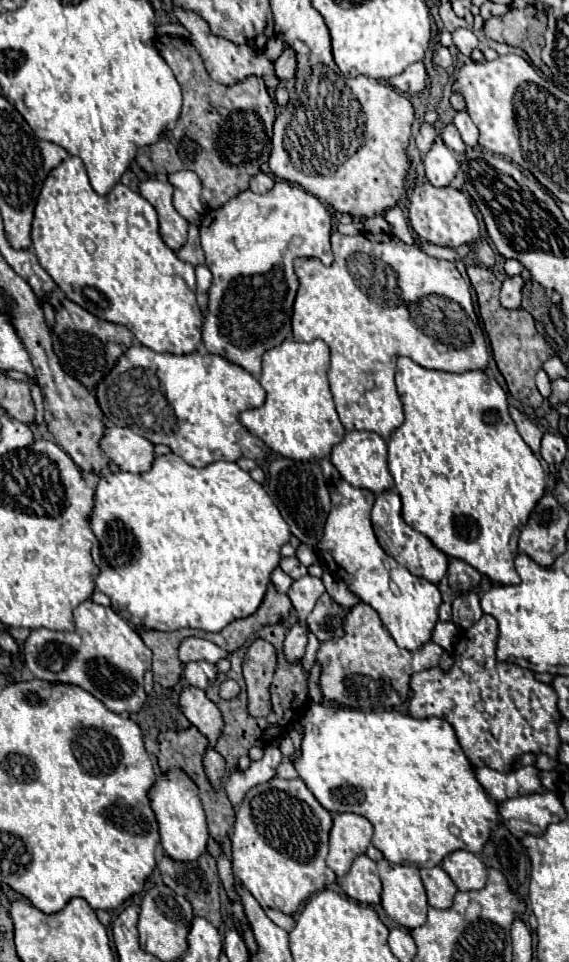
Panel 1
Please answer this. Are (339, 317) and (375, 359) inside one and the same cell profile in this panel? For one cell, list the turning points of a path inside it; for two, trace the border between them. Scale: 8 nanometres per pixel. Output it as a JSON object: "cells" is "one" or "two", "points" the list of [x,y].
{"cells":"one","points":[[362,335]]}

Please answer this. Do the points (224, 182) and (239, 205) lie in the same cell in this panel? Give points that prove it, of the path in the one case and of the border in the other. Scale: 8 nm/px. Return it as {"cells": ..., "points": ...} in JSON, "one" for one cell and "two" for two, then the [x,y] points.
{"cells":"two","points":[[206,210],[218,209],[226,204],[228,200],[234,198],[234,196],[238,196],[244,190],[249,189]]}

